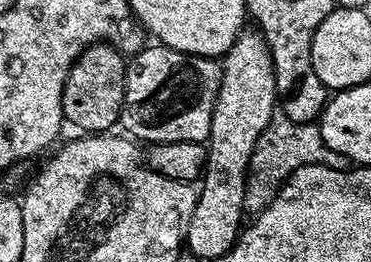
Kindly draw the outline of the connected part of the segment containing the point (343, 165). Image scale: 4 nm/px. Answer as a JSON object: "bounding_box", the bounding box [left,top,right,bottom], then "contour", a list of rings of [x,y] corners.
{"bounding_box":[245,109,351,213],"contour":[[[280,109],[274,110],[267,129],[263,129],[251,153],[249,174],[245,176],[246,212],[256,213],[264,207],[269,207],[271,201],[279,193],[279,189],[291,177],[291,173],[295,173],[295,169],[303,169],[303,165],[316,163],[322,163],[340,171],[348,171],[351,167],[347,157],[335,153],[335,149],[327,149],[321,136],[321,128],[316,122],[296,123]]]}

